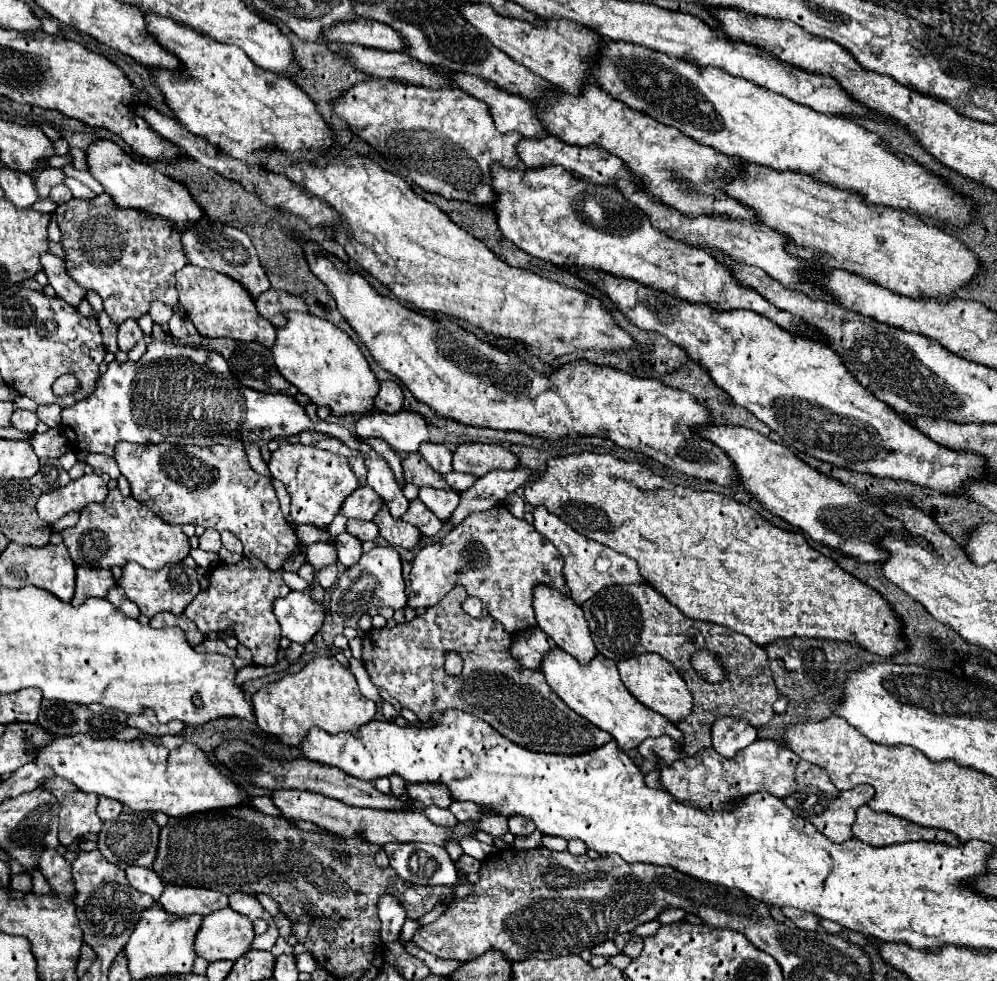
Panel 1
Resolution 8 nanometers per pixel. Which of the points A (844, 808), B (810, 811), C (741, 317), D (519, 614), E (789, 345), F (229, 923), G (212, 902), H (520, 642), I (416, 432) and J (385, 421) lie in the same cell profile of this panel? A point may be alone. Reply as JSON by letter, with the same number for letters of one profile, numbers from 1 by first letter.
{"A":1,"B":1,"C":2,"D":3,"E":2,"F":4,"G":5,"H":6,"I":7,"J":7}

